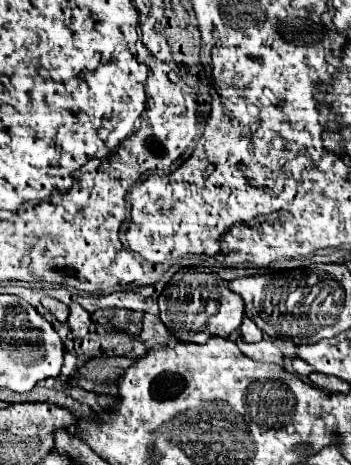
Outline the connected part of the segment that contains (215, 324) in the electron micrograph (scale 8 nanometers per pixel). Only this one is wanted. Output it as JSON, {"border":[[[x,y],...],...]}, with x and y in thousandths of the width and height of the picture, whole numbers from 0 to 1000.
{"border":[[[581,576],[507,581],[450,641],[456,688],[507,735],[581,740],[593,723],[650,727],[684,705],[684,692],[695,684],[695,649],[678,632],[661,632],[650,606],[638,606],[615,585],[570,581]]]}

